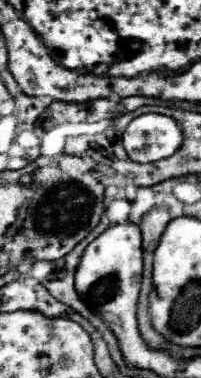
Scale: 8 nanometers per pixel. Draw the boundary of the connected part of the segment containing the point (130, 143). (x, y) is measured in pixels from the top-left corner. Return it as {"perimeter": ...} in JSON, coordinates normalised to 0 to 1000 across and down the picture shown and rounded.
{"perimeter":[[[706,302],[607,354],[617,392],[667,429],[776,429],[905,386],[905,339],[856,307]]]}

